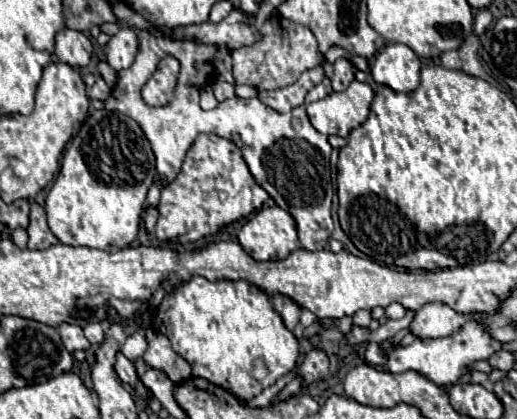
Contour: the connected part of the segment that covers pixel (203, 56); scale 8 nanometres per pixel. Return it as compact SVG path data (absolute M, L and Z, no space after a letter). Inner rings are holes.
M138 31L136 59L128 69L118 71L118 83L106 99L106 107L130 115L142 127L156 155L156 171L162 183L174 181L182 167L186 151L190 149L198 133L214 133L236 143L242 149L250 173L254 175L258 185L270 193L278 207L294 217L302 247L309 251L324 250L330 239L330 225L334 225L330 215L330 203L334 195L330 183L332 147L328 143L328 137L312 127L306 115L306 107L312 101L326 97L330 93L330 87L326 83L316 85L306 95L306 101L288 113L278 113L266 107L260 99L240 97L222 101L212 111L204 111L198 103L198 93L200 87L210 83L210 73L214 73L214 51L214 45L158 39L148 31ZM164 57L174 57L180 63L174 97L164 107L150 107L142 99L142 87L156 73L158 61L162 61Z

